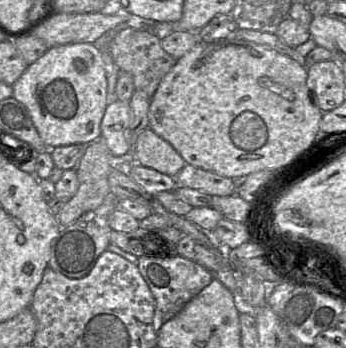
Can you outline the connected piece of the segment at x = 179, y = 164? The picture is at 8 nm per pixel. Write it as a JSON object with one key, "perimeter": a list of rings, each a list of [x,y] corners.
{"perimeter":[[[149,127],[138,135],[133,149],[133,158],[134,163],[170,177],[176,177],[186,165],[185,160],[173,146]]]}

